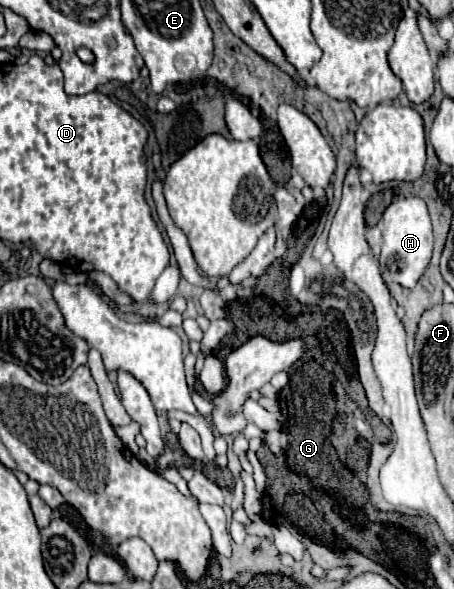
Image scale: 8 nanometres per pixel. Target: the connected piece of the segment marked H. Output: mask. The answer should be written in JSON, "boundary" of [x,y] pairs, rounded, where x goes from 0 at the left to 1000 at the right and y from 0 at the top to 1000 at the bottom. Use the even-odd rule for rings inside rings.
{"boundary":[[[870,333],[863,346],[846,357],[846,367],[837,374],[846,414],[837,428],[837,458],[859,475],[877,479],[881,486],[912,489],[925,469],[934,465],[947,435],[952,435],[952,380],[938,357],[938,346],[925,336],[890,336]]]}

